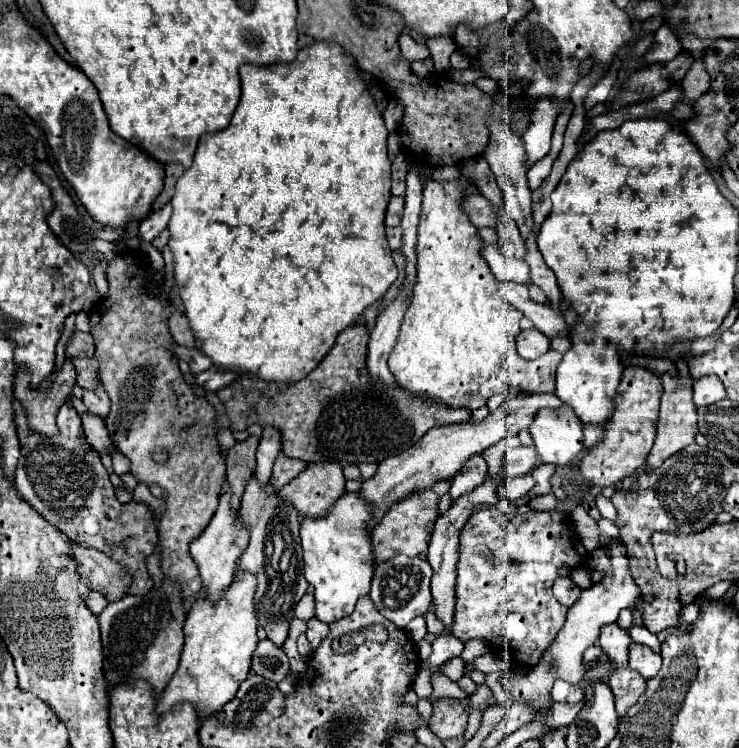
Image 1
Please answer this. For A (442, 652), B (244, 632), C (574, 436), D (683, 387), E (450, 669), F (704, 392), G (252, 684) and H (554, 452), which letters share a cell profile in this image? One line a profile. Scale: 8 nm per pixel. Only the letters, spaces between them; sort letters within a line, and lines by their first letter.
A
B
C H
D
E
F
G

